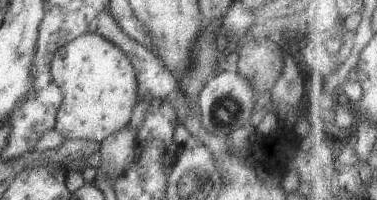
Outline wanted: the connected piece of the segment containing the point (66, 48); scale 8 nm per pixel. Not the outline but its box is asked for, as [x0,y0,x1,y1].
[50,35,136,145]

